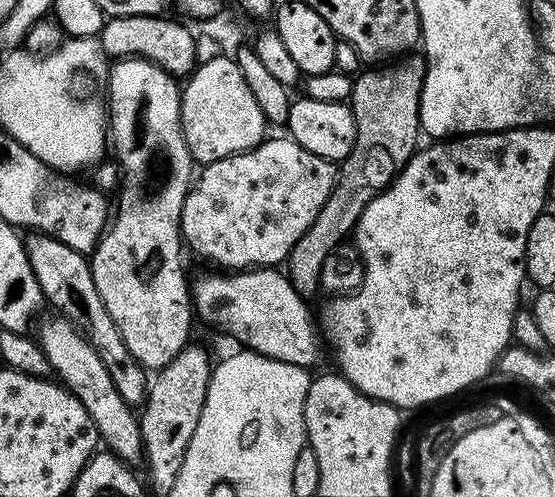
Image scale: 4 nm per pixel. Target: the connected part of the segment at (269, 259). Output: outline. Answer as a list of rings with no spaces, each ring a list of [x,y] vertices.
[[[266,137],[254,150],[245,150],[241,154],[233,154],[229,158],[223,160],[215,160],[208,163],[204,167],[205,170],[196,175],[195,181],[192,183],[189,195],[185,197],[185,203],[181,209],[181,236],[186,247],[189,246],[193,250],[198,250],[205,258],[210,258],[214,262],[214,267],[224,268],[229,272],[238,270],[248,270],[250,268],[277,268],[286,261],[289,253],[295,246],[295,242],[299,240],[312,221],[318,216],[320,209],[324,207],[328,196],[331,195],[333,186],[336,183],[338,167],[334,165],[330,159],[323,156],[315,156],[315,152],[307,152],[307,148],[303,148],[298,142],[294,142],[292,137],[285,138]]]

